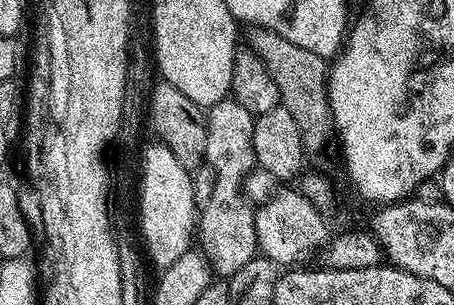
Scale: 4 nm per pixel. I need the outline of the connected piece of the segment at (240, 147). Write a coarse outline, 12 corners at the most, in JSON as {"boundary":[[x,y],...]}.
{"boundary":[[205,111],[213,197],[196,238],[215,275],[259,253],[243,182],[255,169],[255,115]]}

